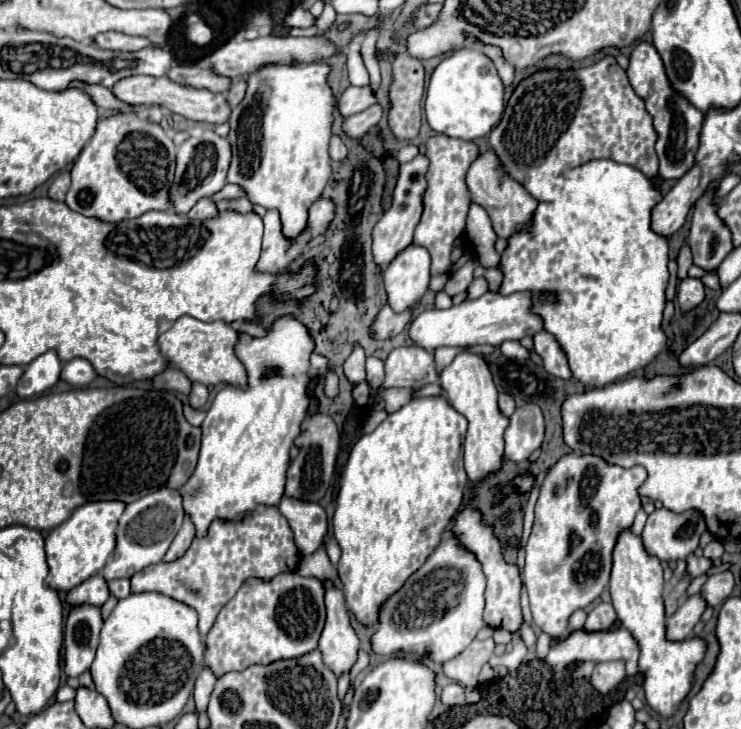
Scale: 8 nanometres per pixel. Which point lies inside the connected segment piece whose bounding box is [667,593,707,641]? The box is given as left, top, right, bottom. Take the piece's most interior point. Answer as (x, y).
(680, 624)

